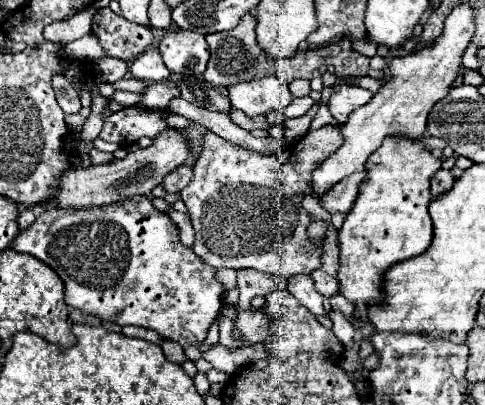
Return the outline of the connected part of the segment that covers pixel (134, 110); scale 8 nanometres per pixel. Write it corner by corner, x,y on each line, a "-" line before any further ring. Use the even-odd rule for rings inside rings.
130,106
130,108
122,108
120,112
112,112
106,118
100,138
106,142
128,146
128,144
138,142
142,136
156,138
166,126
168,124
162,112
152,112
146,108

